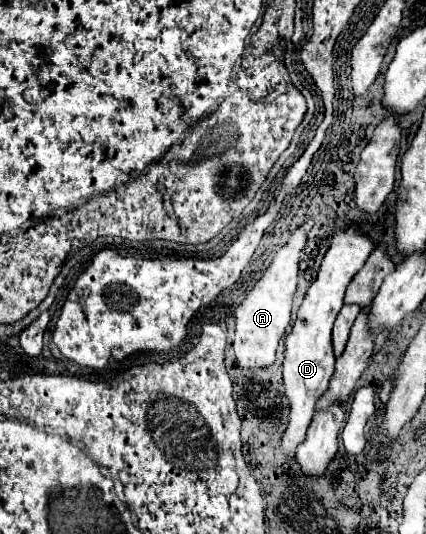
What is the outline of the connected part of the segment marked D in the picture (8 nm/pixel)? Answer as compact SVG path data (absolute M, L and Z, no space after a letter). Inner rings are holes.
M341 228L333 234L331 246L325 252L325 258L321 262L319 274L315 282L309 286L305 300L299 308L297 320L287 336L285 342L285 360L283 360L283 382L285 382L285 396L291 404L291 420L289 426L281 438L283 450L293 458L297 444L305 440L305 430L313 418L315 402L321 398L321 394L327 390L329 380L333 376L333 342L331 342L331 328L335 322L337 312L343 306L345 288L351 282L351 278L363 268L369 254L373 252L375 244L369 238L369 234L357 230L357 228Z

